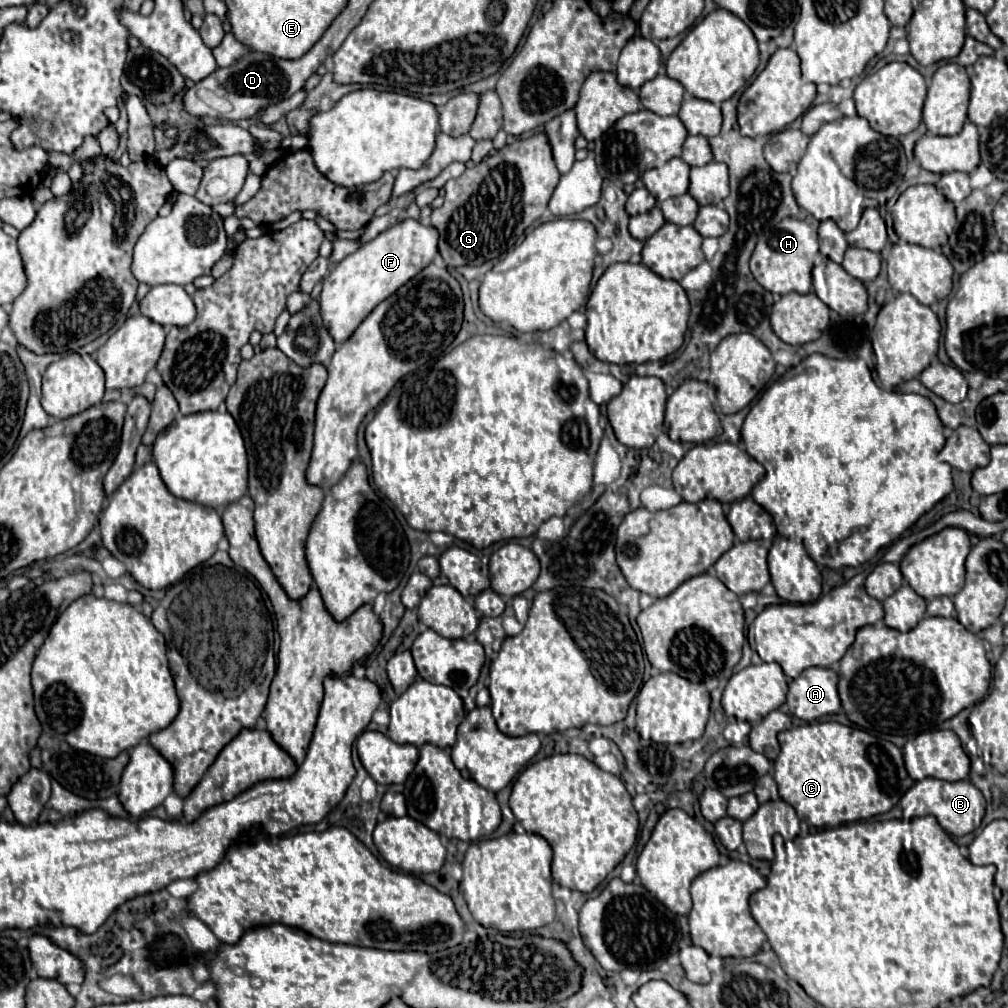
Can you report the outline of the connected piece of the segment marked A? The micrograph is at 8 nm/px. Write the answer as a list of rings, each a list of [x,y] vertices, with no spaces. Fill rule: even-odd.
[[[810,667],[800,677],[792,679],[788,691],[790,715],[814,721],[824,715],[832,715],[840,709],[838,697],[838,673],[832,669]]]

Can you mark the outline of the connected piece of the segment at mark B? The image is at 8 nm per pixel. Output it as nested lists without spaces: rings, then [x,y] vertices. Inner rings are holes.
[[[932,777],[916,781],[908,789],[908,793],[902,797],[900,805],[904,811],[904,819],[934,815],[938,819],[940,827],[950,835],[966,835],[966,833],[972,833],[974,829],[978,829],[984,817],[984,809],[986,809],[984,795],[970,781],[946,783],[946,781],[938,781]]]

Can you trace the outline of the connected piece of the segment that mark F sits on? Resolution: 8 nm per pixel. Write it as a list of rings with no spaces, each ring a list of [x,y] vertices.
[[[404,219],[382,231],[376,239],[360,245],[352,255],[344,257],[324,277],[324,287],[320,293],[322,319],[330,335],[334,335],[334,341],[346,341],[378,303],[420,273],[436,257],[436,253],[438,229],[432,225],[422,225],[416,219]]]

